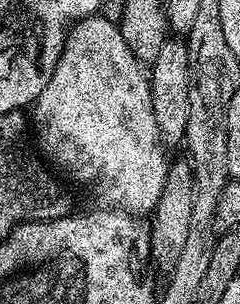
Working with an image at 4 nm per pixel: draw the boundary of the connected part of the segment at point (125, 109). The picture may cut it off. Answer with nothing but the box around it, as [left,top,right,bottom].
[30,16,170,216]

